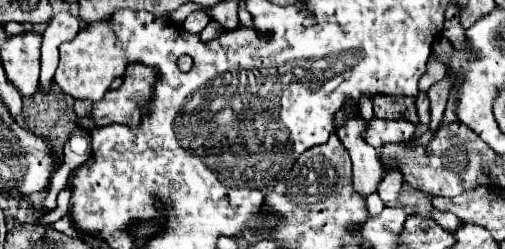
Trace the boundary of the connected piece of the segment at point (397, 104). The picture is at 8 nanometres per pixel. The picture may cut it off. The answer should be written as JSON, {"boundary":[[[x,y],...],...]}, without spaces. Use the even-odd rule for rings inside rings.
{"boundary":[[[375,96],[373,110],[375,110],[377,118],[409,120],[413,124],[419,124],[415,100],[407,98],[407,96]]]}

